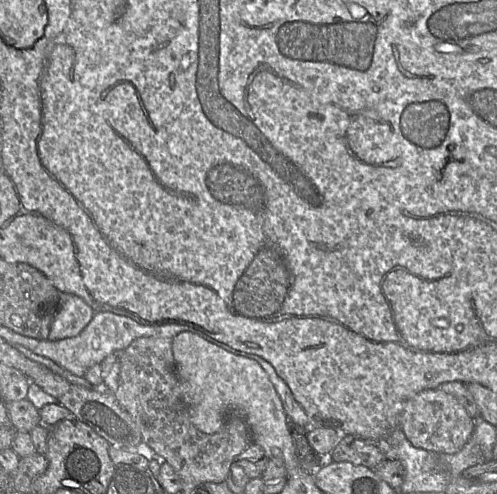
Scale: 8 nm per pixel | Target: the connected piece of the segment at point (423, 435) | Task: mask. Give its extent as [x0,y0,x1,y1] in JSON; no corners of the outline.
[398,389,475,454]

